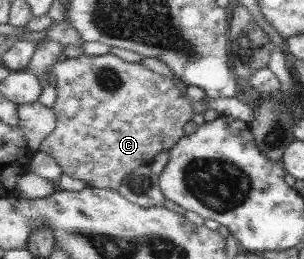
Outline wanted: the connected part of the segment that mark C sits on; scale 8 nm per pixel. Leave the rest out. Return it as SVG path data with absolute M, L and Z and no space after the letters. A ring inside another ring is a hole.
M82 54L54 64L58 99L54 106L57 115L55 130L41 145L40 150L57 159L63 173L97 188L118 188L129 174L145 165L152 165L162 152L170 152L185 136L183 126L195 116L188 97L179 92L173 79L157 74L142 62L127 62L115 54Z

